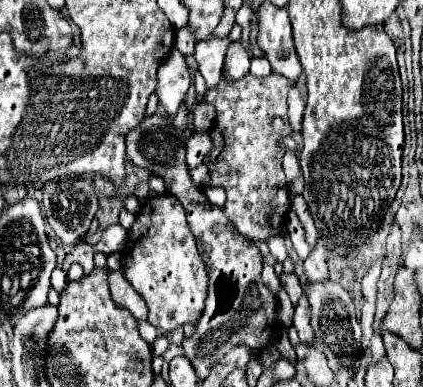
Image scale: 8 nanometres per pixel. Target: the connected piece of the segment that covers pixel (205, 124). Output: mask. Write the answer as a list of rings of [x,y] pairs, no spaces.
[[[200,102],[194,110],[194,132],[196,134],[204,134],[204,132],[210,132],[212,128],[212,122],[214,122],[214,112],[212,112],[212,106]]]

